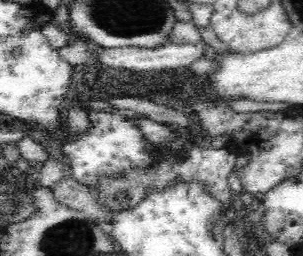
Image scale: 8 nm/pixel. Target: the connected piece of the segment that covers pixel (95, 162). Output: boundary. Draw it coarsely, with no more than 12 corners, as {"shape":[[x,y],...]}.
{"shape":[[91,112],[83,140],[62,144],[71,172],[92,182],[150,162],[120,114]]}

